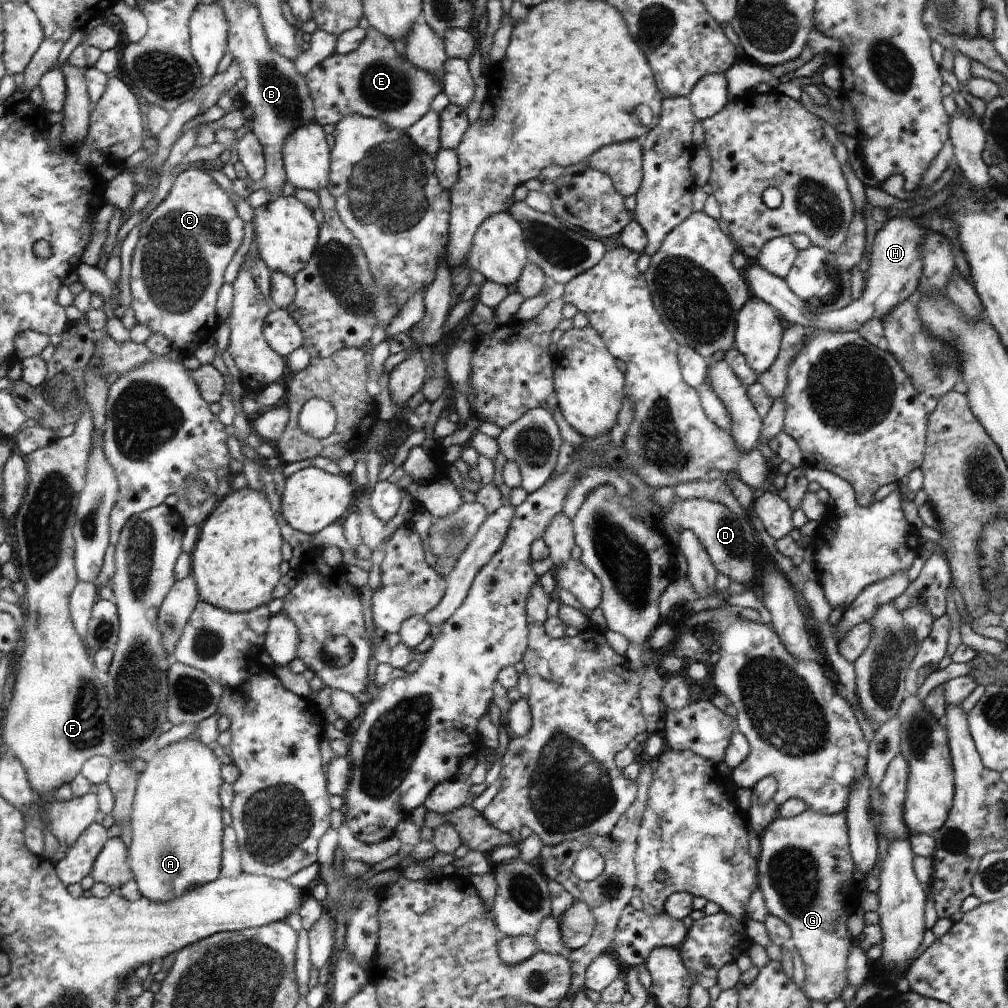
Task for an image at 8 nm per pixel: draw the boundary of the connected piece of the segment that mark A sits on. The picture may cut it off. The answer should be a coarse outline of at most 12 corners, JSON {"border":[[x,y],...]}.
{"border":[[190,736],[140,773],[130,859],[170,902],[223,875],[222,764]]}

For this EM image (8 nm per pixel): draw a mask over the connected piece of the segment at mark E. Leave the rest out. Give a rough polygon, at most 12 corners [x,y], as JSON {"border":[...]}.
{"border":[[370,28],[304,75],[322,126],[407,132],[443,82]]}

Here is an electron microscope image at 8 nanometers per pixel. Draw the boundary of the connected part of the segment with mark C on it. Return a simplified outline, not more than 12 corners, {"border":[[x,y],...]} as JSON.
{"border":[[191,168],[142,222],[132,308],[194,355],[244,222]]}

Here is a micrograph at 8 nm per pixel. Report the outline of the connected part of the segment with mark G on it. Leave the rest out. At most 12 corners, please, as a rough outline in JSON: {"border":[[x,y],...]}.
{"border":[[845,813],[760,835],[767,911],[791,928],[803,990],[846,986],[860,909]]}

